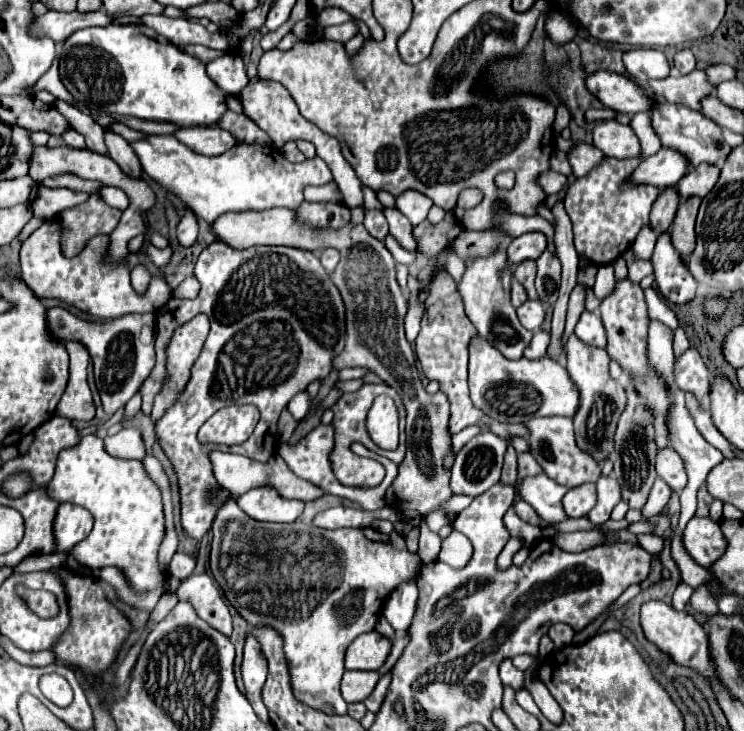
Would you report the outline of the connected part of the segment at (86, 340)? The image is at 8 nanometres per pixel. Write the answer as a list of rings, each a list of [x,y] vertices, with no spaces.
[[[50,308],[48,330],[58,340],[78,340],[88,348],[94,364],[94,376],[102,398],[102,406],[104,412],[110,416],[122,406],[126,406],[126,402],[138,392],[140,384],[154,368],[154,314],[126,314],[108,322],[86,322],[72,316],[64,308]]]

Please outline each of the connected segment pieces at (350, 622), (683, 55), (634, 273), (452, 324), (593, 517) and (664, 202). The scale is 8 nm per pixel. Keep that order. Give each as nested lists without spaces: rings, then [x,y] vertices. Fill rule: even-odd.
[[[230,496],[216,512],[212,524],[212,550],[210,570],[224,590],[230,604],[252,624],[272,626],[284,638],[284,654],[292,674],[292,688],[296,698],[310,708],[326,714],[346,714],[346,700],[340,694],[340,680],[344,674],[344,654],[352,640],[364,632],[374,630],[380,614],[380,606],[404,580],[416,578],[420,570],[418,554],[406,550],[406,542],[398,532],[382,534],[374,528],[340,528],[324,530],[314,524],[270,524],[252,520],[244,514],[236,500]],[[300,534],[306,544],[300,550]]]
[[[684,48],[684,50],[676,52],[676,56],[674,56],[674,68],[676,68],[680,74],[690,74],[690,72],[694,70],[694,66],[696,66],[696,60],[694,60],[692,50]]]
[[[630,250],[624,254],[624,260],[628,264],[628,278],[636,280],[636,284],[640,284],[642,278],[652,272],[652,264],[650,262],[644,262],[644,260],[634,260]]]
[[[444,270],[436,272],[428,284],[428,298],[426,298],[426,312],[422,318],[422,330],[416,338],[416,356],[420,360],[422,372],[426,374],[428,380],[438,380],[440,390],[448,396],[450,400],[450,432],[456,434],[462,428],[470,424],[480,424],[484,432],[494,432],[508,440],[510,436],[526,436],[526,426],[524,424],[500,424],[498,420],[492,420],[490,416],[484,416],[480,412],[468,394],[468,382],[466,382],[466,366],[468,366],[468,342],[476,334],[474,324],[468,320],[462,298],[456,290],[456,282],[452,280],[450,274]]]
[[[602,476],[596,482],[596,486],[598,486],[598,502],[590,510],[588,518],[594,524],[602,524],[602,522],[606,522],[610,518],[614,506],[620,502],[620,486],[612,476],[606,476],[606,478]]]
[[[666,188],[660,192],[660,196],[656,198],[656,204],[652,204],[652,212],[650,212],[650,222],[652,222],[652,230],[656,234],[666,232],[672,224],[672,218],[676,214],[680,202],[680,194],[676,192],[676,188]]]

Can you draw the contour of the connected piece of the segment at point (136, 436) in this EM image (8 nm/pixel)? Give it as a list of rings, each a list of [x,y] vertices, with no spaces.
[[[124,428],[116,436],[106,436],[104,446],[112,456],[118,458],[138,458],[146,456],[146,446],[138,428]]]

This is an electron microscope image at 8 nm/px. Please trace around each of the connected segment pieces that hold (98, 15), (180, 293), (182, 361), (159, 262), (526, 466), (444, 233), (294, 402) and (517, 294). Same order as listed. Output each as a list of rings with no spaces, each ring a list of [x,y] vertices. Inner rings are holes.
[[[46,12],[44,16],[38,16],[34,22],[32,32],[50,36],[56,46],[60,46],[74,30],[88,28],[88,26],[108,26],[114,18],[110,18],[106,12]]]
[[[190,276],[174,290],[174,296],[176,298],[194,298],[198,294],[198,290],[200,290],[200,284],[194,280],[194,276]]]
[[[200,314],[196,318],[192,318],[190,322],[182,324],[180,328],[174,330],[168,346],[166,346],[166,378],[164,378],[164,386],[162,390],[158,392],[156,400],[154,400],[154,410],[152,410],[152,422],[156,422],[160,416],[164,416],[164,412],[174,404],[174,400],[180,400],[186,384],[188,384],[188,376],[190,376],[190,370],[192,370],[192,364],[196,362],[200,350],[202,350],[202,344],[208,336],[208,316]]]
[[[148,246],[146,252],[148,252],[148,256],[152,258],[152,262],[154,262],[158,268],[162,268],[164,264],[168,264],[168,258],[172,258],[172,248],[170,248],[170,246],[168,246],[168,248]]]
[[[518,454],[518,480],[516,480],[516,488],[520,488],[520,480],[524,480],[524,476],[536,476],[540,474],[542,468],[538,466],[538,462],[528,454]]]
[[[428,220],[416,226],[416,240],[418,240],[418,250],[426,254],[438,254],[448,238],[454,238],[460,234],[460,226],[458,222],[448,222],[442,220],[440,224],[430,224]]]
[[[302,390],[302,392],[298,392],[298,394],[290,400],[288,410],[290,410],[290,414],[292,414],[296,420],[302,420],[302,418],[308,414],[312,402],[314,402],[314,398],[308,394],[308,390]]]
[[[514,280],[514,282],[512,282],[512,306],[514,306],[514,308],[520,308],[526,300],[528,300],[528,296],[526,296],[524,288]]]

